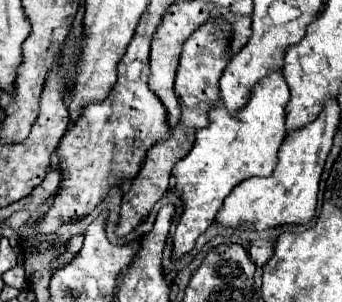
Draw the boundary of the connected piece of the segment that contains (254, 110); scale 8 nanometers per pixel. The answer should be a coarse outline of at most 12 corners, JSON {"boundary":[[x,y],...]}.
{"boundary":[[269,70],[237,112],[221,98],[175,168],[187,254],[243,180],[269,176],[289,86]]}

